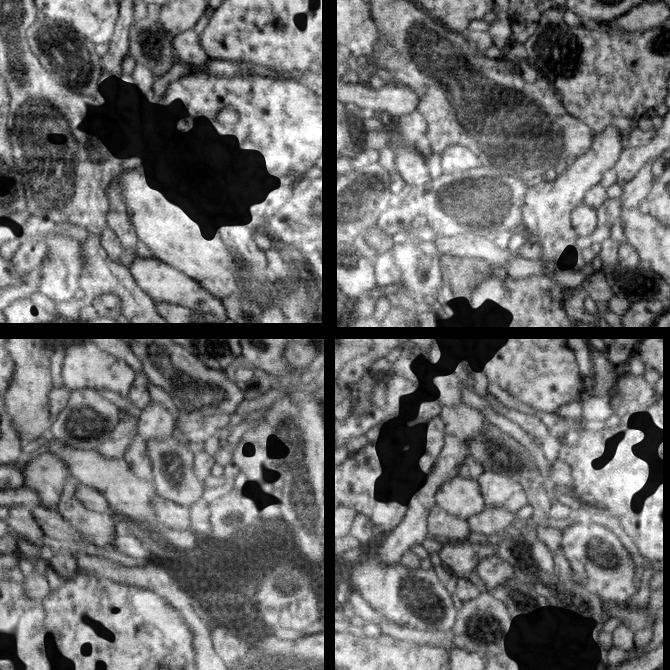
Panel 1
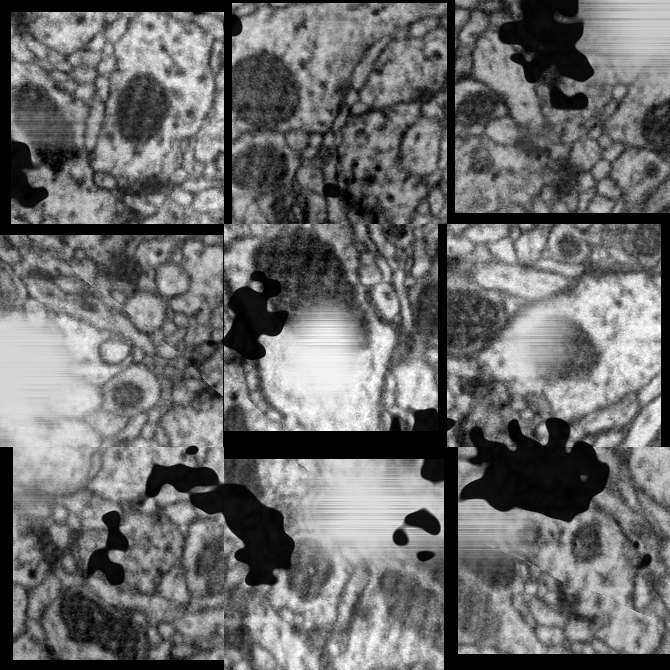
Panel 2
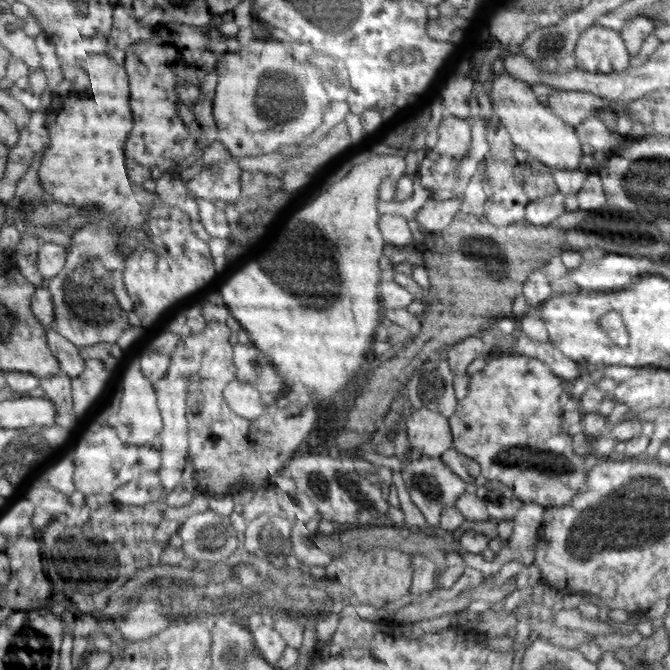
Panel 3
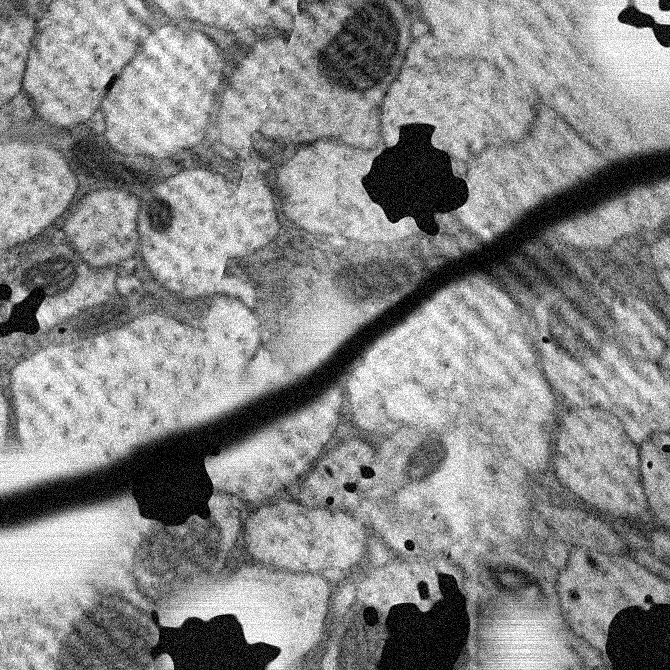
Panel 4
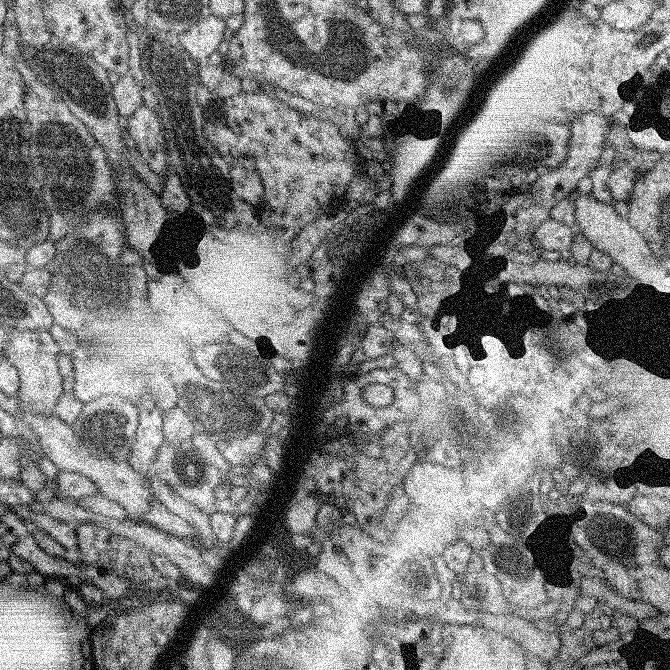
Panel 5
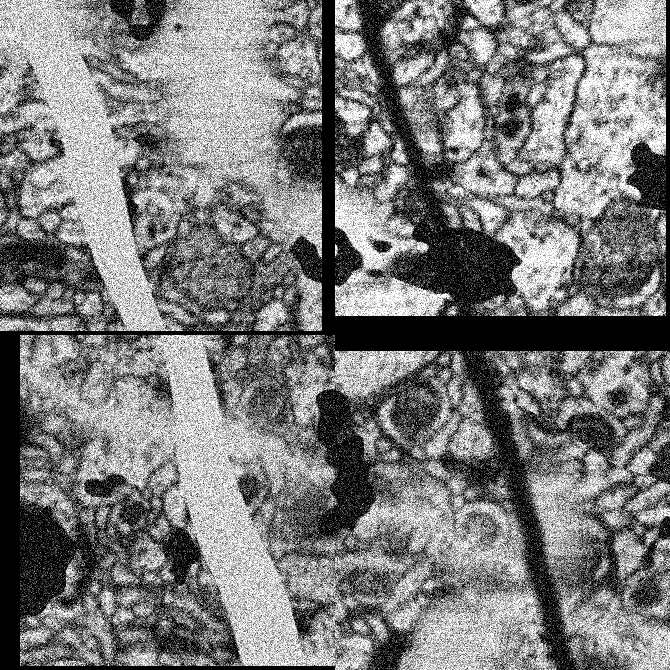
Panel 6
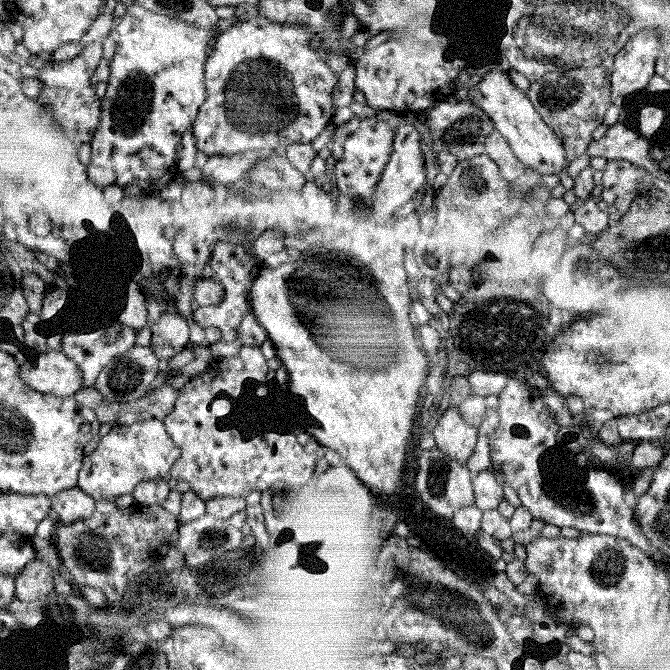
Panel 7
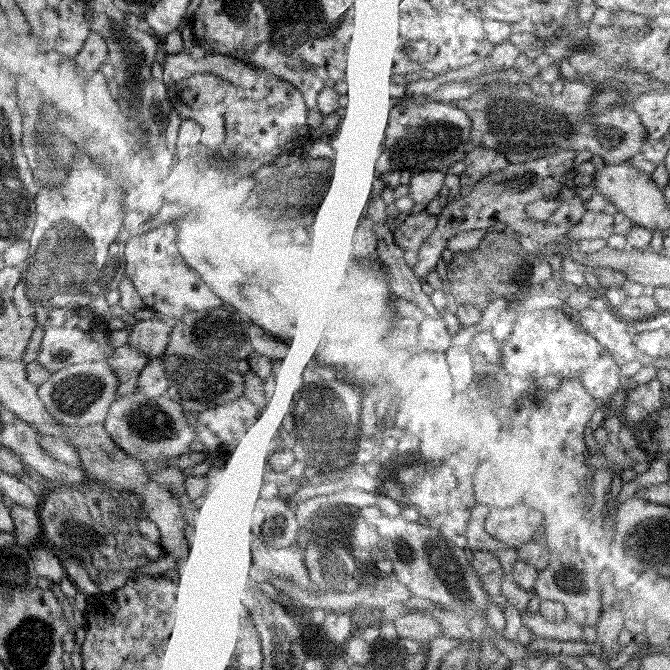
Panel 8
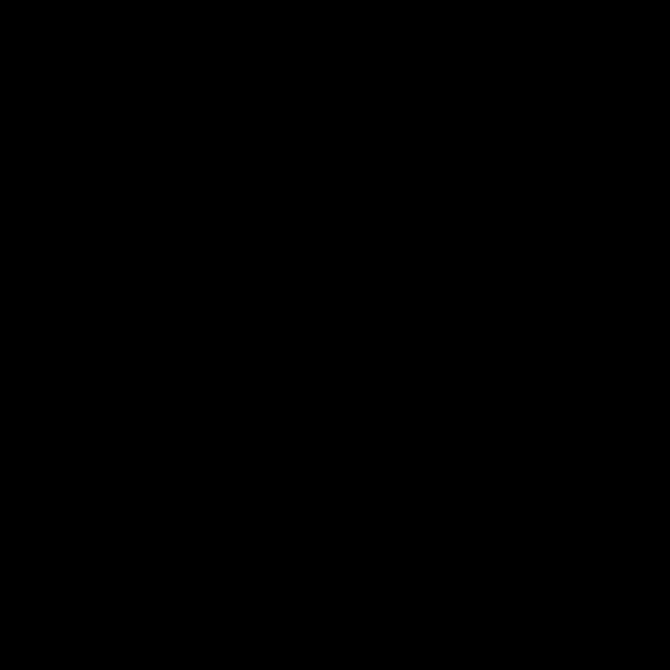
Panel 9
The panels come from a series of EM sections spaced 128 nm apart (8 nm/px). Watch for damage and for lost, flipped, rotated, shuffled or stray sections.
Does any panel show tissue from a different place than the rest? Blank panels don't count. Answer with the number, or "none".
4

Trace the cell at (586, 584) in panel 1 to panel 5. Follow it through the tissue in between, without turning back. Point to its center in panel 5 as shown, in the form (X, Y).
(627, 551)

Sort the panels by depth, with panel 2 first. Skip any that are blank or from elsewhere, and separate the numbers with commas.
2, 7, 3, 6, 8, 5, 1

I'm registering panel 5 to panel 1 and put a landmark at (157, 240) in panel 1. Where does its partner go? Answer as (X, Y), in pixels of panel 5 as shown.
(188, 276)

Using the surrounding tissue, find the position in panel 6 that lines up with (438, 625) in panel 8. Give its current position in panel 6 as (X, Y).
(306, 588)

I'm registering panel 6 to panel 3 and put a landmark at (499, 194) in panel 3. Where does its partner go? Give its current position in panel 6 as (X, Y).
(167, 207)

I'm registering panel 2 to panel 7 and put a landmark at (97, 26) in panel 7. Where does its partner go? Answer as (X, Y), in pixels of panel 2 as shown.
(104, 30)

